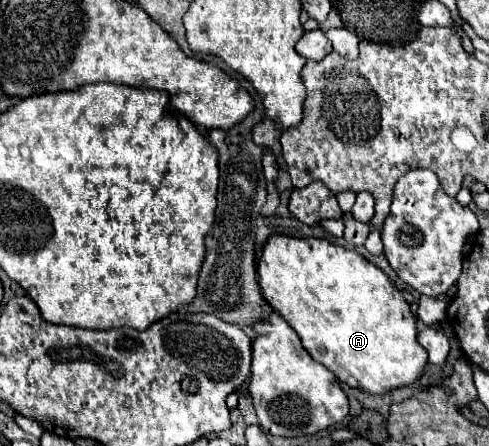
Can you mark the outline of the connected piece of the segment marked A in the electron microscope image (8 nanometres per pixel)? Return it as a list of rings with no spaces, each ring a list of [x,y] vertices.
[[[271,236],[257,258],[257,282],[263,298],[277,310],[285,322],[297,332],[305,350],[313,360],[329,368],[341,382],[369,394],[385,394],[403,386],[415,384],[429,360],[423,346],[417,342],[417,318],[403,298],[403,292],[387,274],[365,260],[355,250],[331,244],[323,238],[289,238]]]

